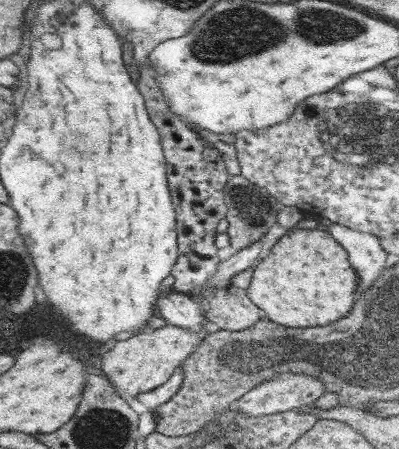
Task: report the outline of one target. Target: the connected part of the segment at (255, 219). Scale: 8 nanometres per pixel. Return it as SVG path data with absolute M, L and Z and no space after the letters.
M241 174L230 176L224 187L224 202L227 206L225 219L228 221L226 233L230 246L236 251L246 248L257 241L275 222L278 211L284 205L271 197L266 189L257 187Z

